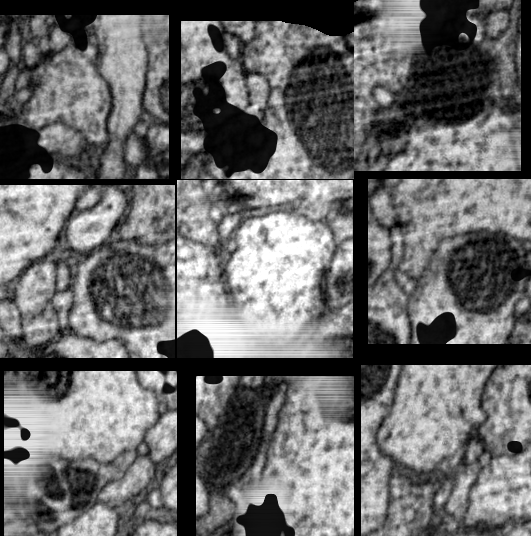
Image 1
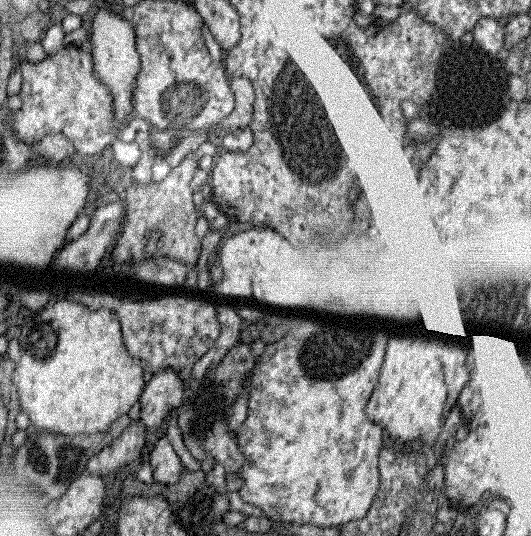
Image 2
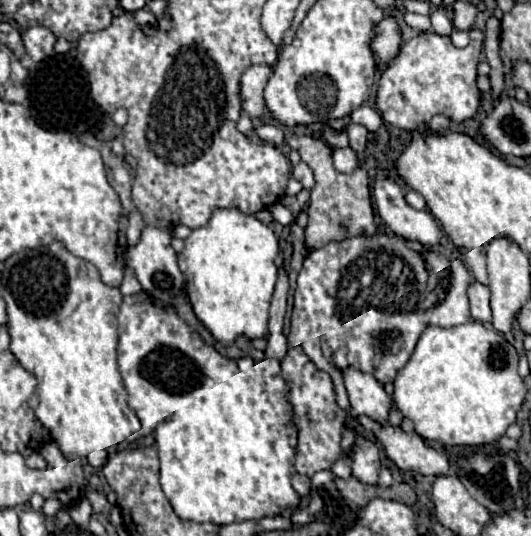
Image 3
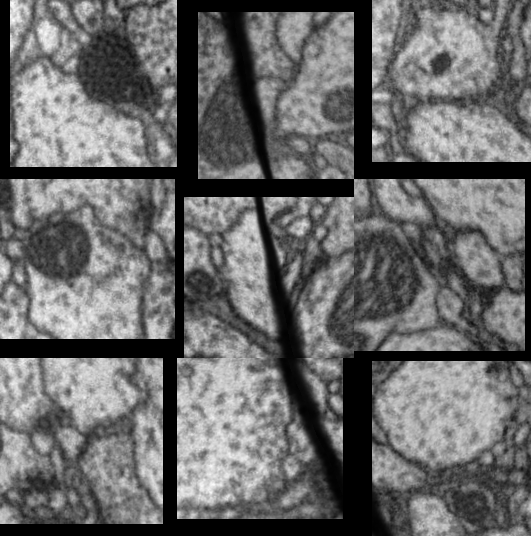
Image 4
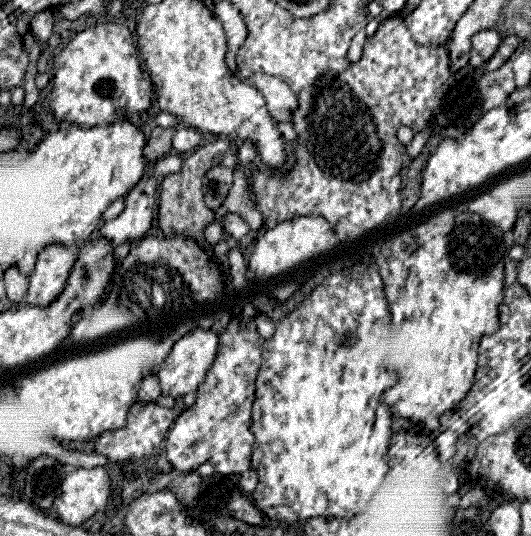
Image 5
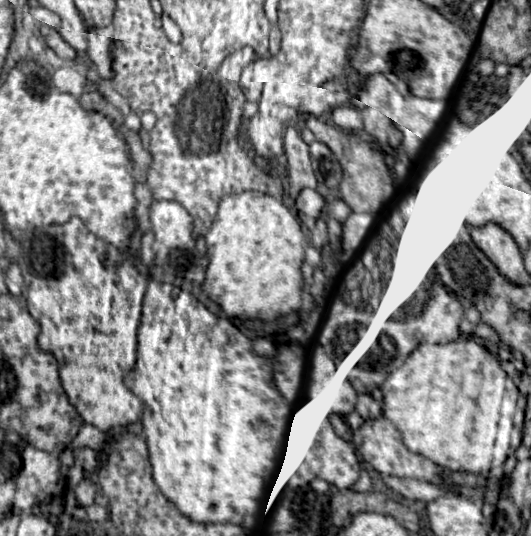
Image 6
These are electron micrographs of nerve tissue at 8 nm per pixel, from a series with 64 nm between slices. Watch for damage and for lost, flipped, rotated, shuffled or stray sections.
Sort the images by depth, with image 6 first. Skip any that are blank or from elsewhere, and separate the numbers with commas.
6, 5, 4, 3, 2, 1

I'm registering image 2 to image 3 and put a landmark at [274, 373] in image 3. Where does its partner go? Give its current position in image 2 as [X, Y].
[264, 367]

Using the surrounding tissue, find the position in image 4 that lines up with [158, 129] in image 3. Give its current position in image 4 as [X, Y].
[214, 126]

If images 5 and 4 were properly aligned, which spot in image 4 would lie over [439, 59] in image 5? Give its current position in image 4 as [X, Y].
[136, 22]

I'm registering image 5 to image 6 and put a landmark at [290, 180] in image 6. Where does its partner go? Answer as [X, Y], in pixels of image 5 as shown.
[255, 203]

